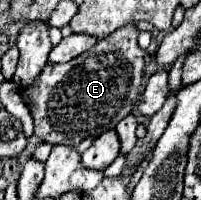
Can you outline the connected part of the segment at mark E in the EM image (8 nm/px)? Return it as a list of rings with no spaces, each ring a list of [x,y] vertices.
[[[135,25],[97,41],[89,51],[61,65],[47,65],[37,83],[25,91],[35,121],[35,135],[51,145],[79,145],[87,137],[115,129],[139,101],[145,51],[139,49]]]

